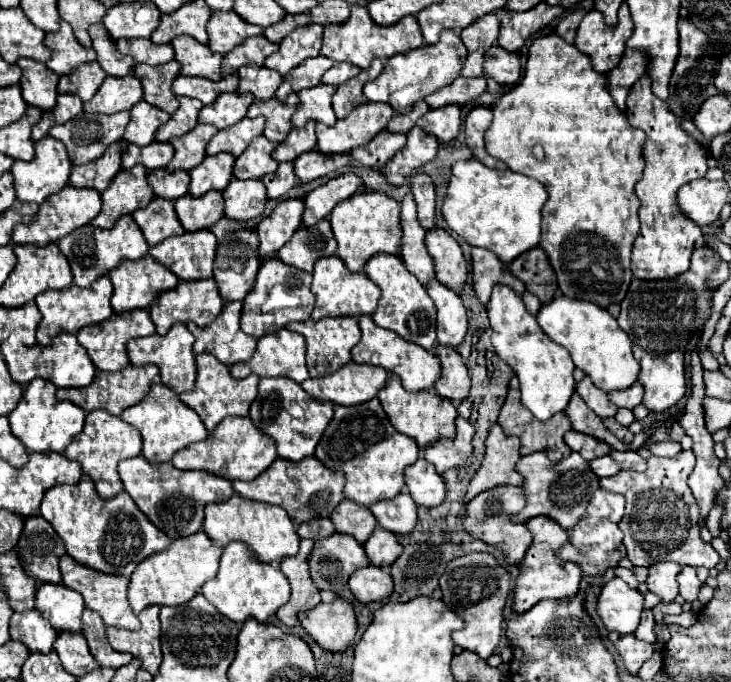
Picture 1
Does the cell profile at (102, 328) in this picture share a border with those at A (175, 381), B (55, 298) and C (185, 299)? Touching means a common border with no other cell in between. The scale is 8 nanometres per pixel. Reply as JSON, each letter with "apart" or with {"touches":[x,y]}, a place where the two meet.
{"A":{"touches":[133,338]},"B":{"touches":[95,322]},"C":{"touches":[152,319]}}

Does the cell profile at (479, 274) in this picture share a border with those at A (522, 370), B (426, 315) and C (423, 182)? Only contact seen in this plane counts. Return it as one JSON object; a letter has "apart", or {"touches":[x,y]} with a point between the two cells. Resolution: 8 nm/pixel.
{"A":{"touches":[506,286]},"B":"apart","C":"apart"}

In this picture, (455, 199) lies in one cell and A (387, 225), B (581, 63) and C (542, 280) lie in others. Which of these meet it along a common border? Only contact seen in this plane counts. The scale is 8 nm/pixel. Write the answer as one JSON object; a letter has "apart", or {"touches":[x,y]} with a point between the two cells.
{"A":"apart","B":{"touches":[544,201]},"C":{"touches":[522,253]}}

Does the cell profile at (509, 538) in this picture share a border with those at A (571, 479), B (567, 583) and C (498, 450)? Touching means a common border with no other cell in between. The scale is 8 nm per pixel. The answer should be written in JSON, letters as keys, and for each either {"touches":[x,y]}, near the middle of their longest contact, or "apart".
{"A":{"touches":[519,510]},"B":{"touches":[529,544]},"C":{"touches":[493,489]}}

